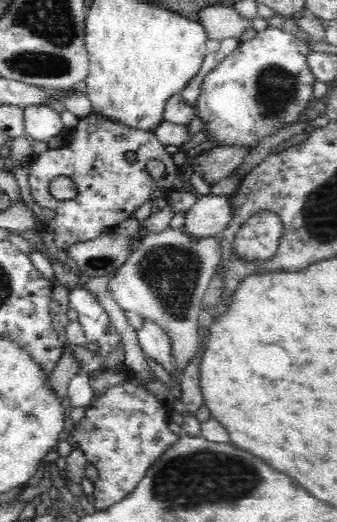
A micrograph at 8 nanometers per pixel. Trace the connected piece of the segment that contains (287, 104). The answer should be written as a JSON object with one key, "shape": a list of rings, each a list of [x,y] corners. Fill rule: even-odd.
{"shape":[[[270,26],[257,31],[254,38],[241,42],[229,56],[219,62],[215,70],[203,78],[201,94],[193,106],[204,124],[203,130],[209,133],[207,140],[218,141],[216,147],[243,146],[251,150],[279,128],[297,122],[303,116],[302,111],[314,100],[313,89],[317,79],[307,64],[307,54],[310,52],[306,40]]]}

